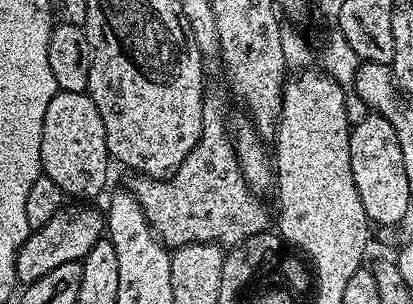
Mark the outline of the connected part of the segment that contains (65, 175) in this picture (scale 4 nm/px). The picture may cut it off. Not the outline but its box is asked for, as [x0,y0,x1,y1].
[40,91,112,201]

